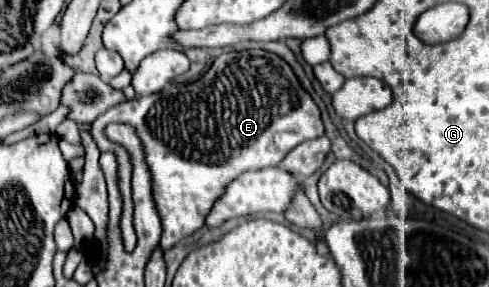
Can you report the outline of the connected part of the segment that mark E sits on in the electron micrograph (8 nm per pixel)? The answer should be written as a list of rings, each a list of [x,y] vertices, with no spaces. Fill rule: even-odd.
[[[262,49],[222,53],[194,83],[168,83],[160,93],[110,107],[92,123],[92,135],[102,153],[112,151],[120,159],[120,191],[124,193],[124,217],[120,225],[126,251],[136,247],[130,185],[132,165],[130,153],[106,137],[104,129],[108,123],[128,123],[144,141],[152,169],[154,201],[164,225],[162,251],[196,233],[214,203],[240,173],[276,167],[292,147],[324,135],[320,111],[300,87],[292,69],[278,55]]]

